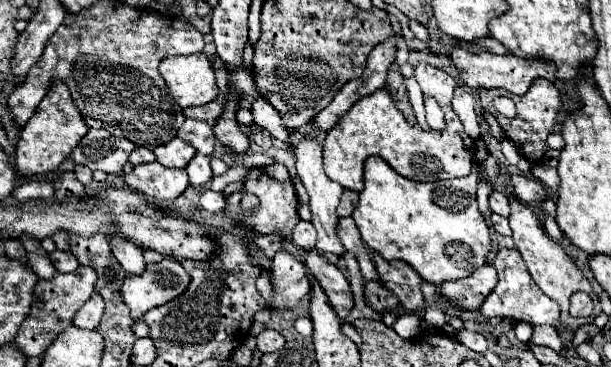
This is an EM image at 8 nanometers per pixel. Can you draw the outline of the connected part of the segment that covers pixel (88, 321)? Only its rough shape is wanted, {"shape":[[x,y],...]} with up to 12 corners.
{"shape":[[95,291],[79,309],[73,325],[97,329],[103,301]]}

